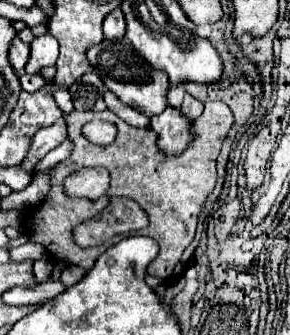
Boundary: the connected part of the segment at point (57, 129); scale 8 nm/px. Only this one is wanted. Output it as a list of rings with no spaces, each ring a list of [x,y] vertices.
[[[53,124],[53,126],[41,128],[41,130],[35,134],[35,138],[33,138],[33,142],[31,142],[31,148],[29,148],[25,160],[19,164],[19,168],[25,170],[25,172],[33,172],[35,166],[37,166],[37,162],[39,162],[49,150],[53,150],[55,146],[59,146],[65,138],[67,138],[67,128],[65,128],[65,124]]]

